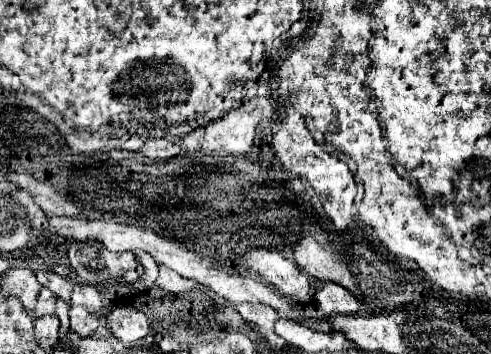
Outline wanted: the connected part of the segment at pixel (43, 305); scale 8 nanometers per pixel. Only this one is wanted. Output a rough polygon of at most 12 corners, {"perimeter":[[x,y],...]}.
{"perimeter":[[40,290],[32,316],[42,318],[54,314],[54,294]]}

